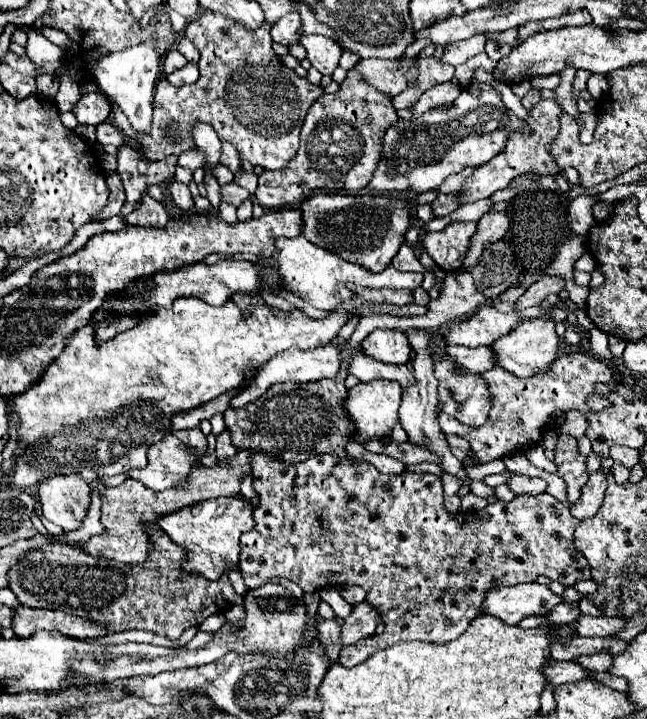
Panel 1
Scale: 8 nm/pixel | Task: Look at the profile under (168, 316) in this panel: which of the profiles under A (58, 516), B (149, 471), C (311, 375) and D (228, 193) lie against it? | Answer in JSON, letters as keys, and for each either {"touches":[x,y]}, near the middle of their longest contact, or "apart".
{"A":{"touches":[63,473]},"B":{"touches":[146,454]},"C":{"touches":[279,353]},"D":"apart"}

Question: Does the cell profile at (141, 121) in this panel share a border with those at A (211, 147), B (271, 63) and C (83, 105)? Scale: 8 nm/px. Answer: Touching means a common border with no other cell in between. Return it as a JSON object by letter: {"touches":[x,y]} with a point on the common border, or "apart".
{"A":"apart","B":{"touches":[126,116]},"C":{"touches":[105,95]}}

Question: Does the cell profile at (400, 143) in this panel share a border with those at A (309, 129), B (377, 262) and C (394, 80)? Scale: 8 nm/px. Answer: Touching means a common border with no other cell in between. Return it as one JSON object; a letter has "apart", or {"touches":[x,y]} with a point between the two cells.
{"A":{"touches":[379,152]},"B":{"touches":[376,192]},"C":"apart"}

